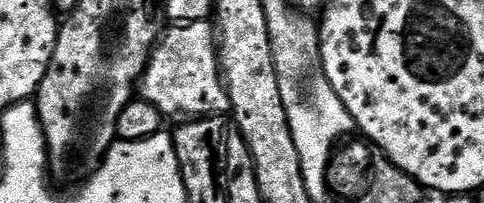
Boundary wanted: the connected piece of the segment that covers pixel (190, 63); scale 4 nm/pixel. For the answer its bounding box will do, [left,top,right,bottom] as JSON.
[140,19,230,117]

